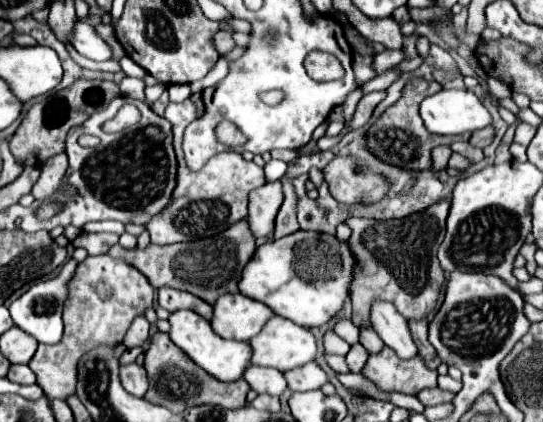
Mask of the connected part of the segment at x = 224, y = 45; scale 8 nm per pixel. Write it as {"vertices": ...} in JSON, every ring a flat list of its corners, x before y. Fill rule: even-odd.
{"vertices":[[221,29,221,31,217,33,217,37,213,37,213,43,217,45,217,51,219,51,221,55,229,53,231,49,235,49,233,33,231,33,231,31,227,31,227,29]]}

